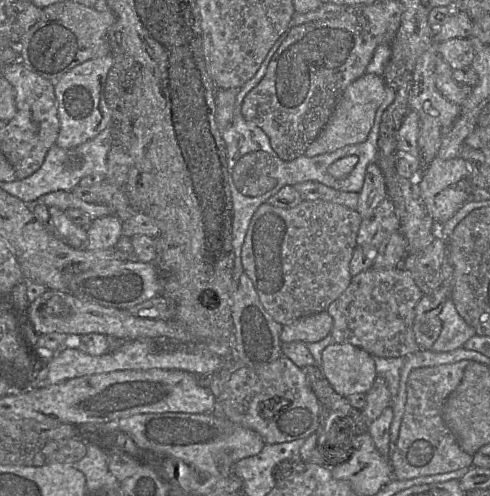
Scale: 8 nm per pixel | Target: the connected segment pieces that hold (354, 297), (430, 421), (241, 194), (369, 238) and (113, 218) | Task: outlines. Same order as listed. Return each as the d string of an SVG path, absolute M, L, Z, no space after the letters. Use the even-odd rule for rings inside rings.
M371 267L352 277L347 289L327 308L333 318L331 335L338 344L351 344L372 357L404 357L419 351L413 326L415 307L423 296L410 273L402 267Z
M461 360L451 364L421 367L410 372L406 384L407 402L400 427L399 438L395 444L390 443L390 463L393 470L393 479L408 480L473 467L473 455L466 453L460 448L456 437L446 426L442 416L443 405L449 395L460 384L464 370L468 364L469 361Z
M286 30L286 33L283 32L280 35L267 53L256 74L239 89L235 99L232 121L221 131L221 136L226 146L228 182L232 199L232 247L235 254L233 276L240 276L244 272L241 252L253 214L261 204L266 203L266 201L276 194L283 186L294 186L298 183L315 181L342 192L359 193L361 191L367 166L377 161L378 138L382 115L394 100L391 99L394 98L391 97L391 87L386 85L385 98L376 111L373 126L364 142L345 146L333 152L323 153L311 158L303 154L292 161L283 161L272 149L269 138L265 132L254 123L244 119L241 114L241 106L245 96L264 76L270 60L286 38L288 32L289 31ZM350 155L356 155L358 157L358 162L351 173L342 179L332 177L328 173L328 167L335 161Z
M386 197L374 210L372 216L362 219L356 243L358 246L374 246L379 248L381 243L392 233L400 231L400 221L394 203Z
M109 214L91 221L87 233L87 249L114 248L122 236L122 222L116 214Z

